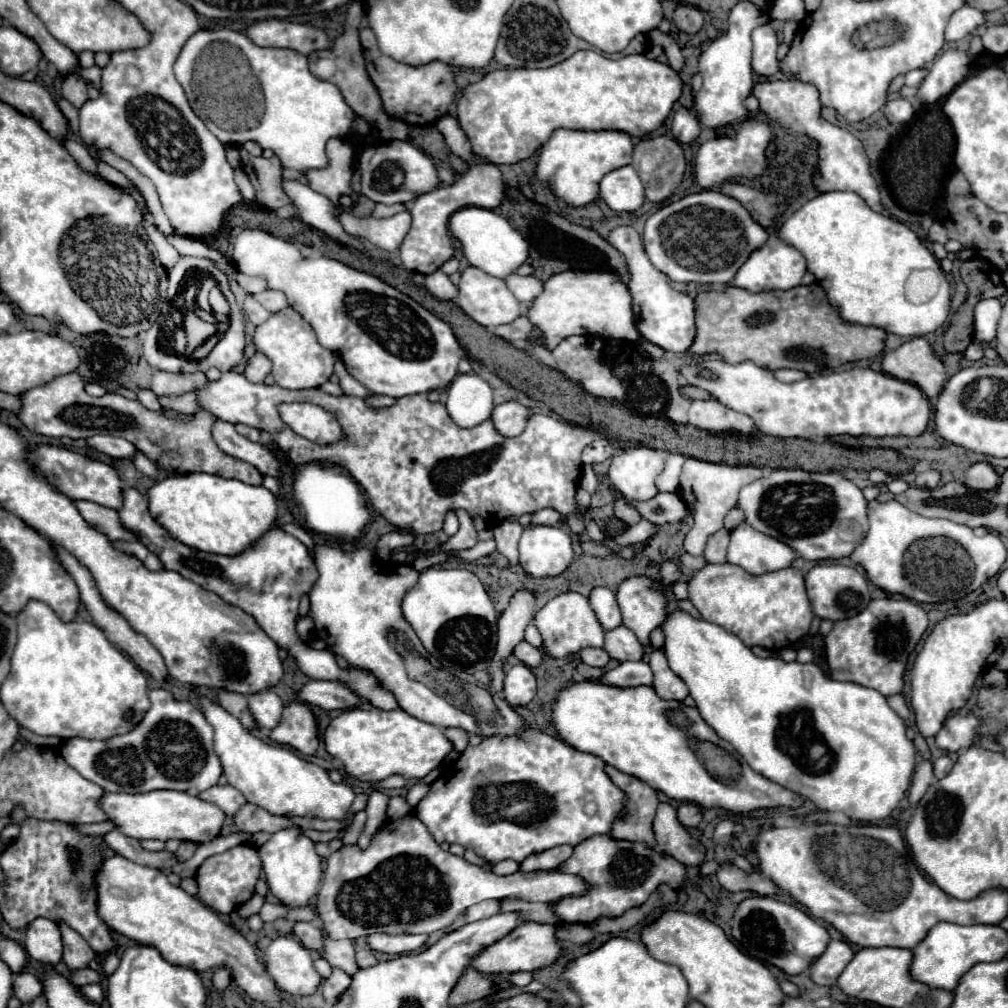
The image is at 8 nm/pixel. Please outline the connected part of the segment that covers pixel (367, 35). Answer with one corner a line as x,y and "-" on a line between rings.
371,28
361,30
361,44
365,50
367,72
369,72
373,84
377,86
377,90
381,94
385,112
391,118
403,120
411,126
425,126
425,124
433,124
439,116
447,114
447,108
453,102
457,88
453,82
451,68
445,62
429,62
425,66
401,64
401,62
393,60
391,56
385,56
379,50
377,38
375,38

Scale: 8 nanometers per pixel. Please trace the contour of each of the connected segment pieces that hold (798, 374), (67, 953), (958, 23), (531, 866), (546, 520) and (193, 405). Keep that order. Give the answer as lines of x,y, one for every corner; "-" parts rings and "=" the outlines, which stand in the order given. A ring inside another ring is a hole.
777,370
775,376
781,380
781,382
797,382
797,380
803,380
807,374
801,372
801,370
=
65,924
59,926
63,932
63,962
67,964
69,972
77,972
89,966
89,962
95,958
95,952
91,946
71,928
=
965,4
963,8
959,8
949,24
947,24
947,30
945,30
945,38
949,42
955,42
955,40
963,40
967,38
975,28
979,28
981,24
987,22
987,14
979,8
973,8
969,4
=
555,846
545,852
533,854
520,863
520,870
523,872
551,871
555,870
563,860
571,856
573,848
571,846
=
553,508
537,510
531,516
531,524
533,526
555,526
555,524
559,524
559,520
561,520
561,516
557,516
557,512
=
191,392
187,394
181,394
181,396
159,396
159,402
161,406
167,406
167,408
173,408
175,412
185,412
185,414
195,414
199,408
197,408
197,400

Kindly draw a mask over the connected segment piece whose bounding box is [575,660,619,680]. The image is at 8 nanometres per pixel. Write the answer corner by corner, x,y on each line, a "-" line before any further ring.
611,660
611,662
609,662
607,666
603,666
603,668
593,668
593,666
587,666
587,664
579,664
579,666
577,666
577,672
575,672
575,678
577,678
577,680
601,678
605,672
617,668
617,664
619,664
619,662
615,662
615,660

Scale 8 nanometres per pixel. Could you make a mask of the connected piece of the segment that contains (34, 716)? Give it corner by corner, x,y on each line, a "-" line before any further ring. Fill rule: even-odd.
29,602
27,608
17,616
17,646
11,658
11,672
1,684
1,704
19,722
19,726
41,734
67,738
89,738
109,740
113,736
131,732
149,710
151,702
147,696
145,674
119,650
115,648
101,628
89,622
61,622
57,614
43,602

